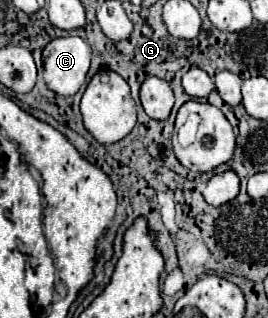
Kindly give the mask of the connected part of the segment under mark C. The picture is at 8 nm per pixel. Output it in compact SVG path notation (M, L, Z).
M78 36L54 38L44 48L42 78L48 88L62 96L72 96L86 82L90 68L90 48Z

